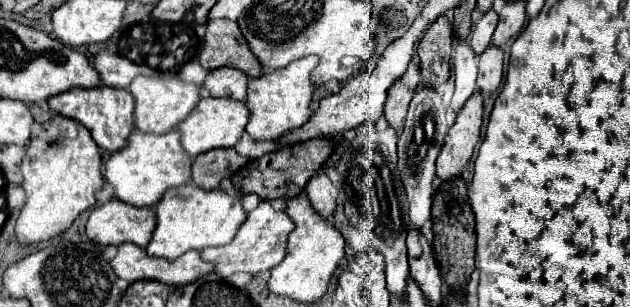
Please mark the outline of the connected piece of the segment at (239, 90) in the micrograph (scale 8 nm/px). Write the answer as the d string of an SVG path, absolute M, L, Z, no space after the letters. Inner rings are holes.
M218 67L208 73L204 79L204 89L214 97L232 97L232 99L246 99L246 83L248 77L236 67Z

